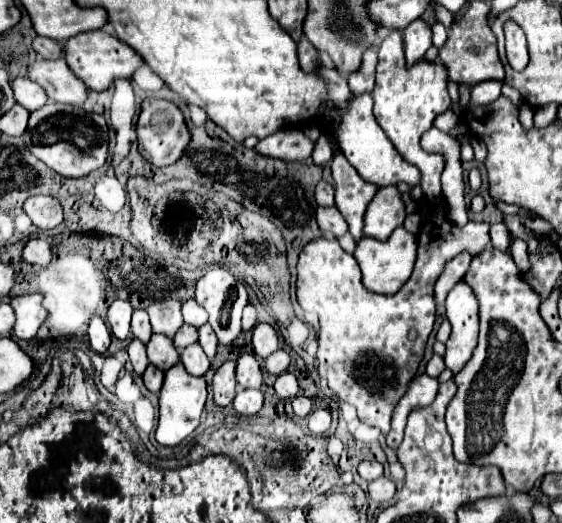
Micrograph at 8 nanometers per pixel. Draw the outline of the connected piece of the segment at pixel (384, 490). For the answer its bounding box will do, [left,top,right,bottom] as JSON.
[368,477,396,503]

